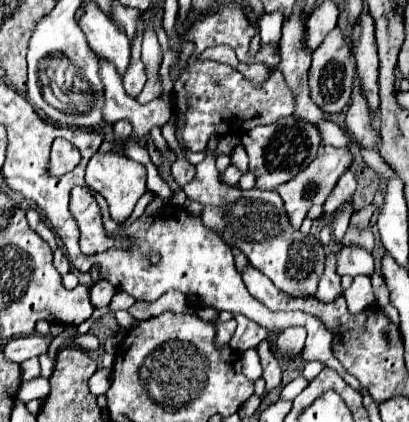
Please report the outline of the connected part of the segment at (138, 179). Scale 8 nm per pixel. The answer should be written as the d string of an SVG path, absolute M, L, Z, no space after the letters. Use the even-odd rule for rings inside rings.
M96 153L86 167L86 185L108 201L112 219L122 223L132 215L134 205L146 193L146 169L142 163L136 163L118 153Z

